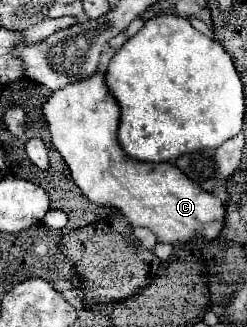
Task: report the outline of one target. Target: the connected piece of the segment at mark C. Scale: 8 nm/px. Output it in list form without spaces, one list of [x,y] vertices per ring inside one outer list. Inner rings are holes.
[[[97,72],[95,76],[69,84],[67,88],[51,94],[51,98],[43,106],[45,120],[49,124],[51,140],[57,140],[57,152],[67,162],[71,176],[75,184],[81,188],[81,192],[99,206],[109,206],[119,210],[133,228],[149,228],[155,232],[157,240],[163,244],[187,244],[197,238],[203,238],[205,242],[213,242],[219,238],[223,226],[225,226],[225,204],[211,192],[203,190],[197,182],[187,178],[175,164],[169,162],[139,162],[133,160],[123,152],[117,140],[117,126],[119,126],[119,106],[115,98],[107,92],[103,74]]]

